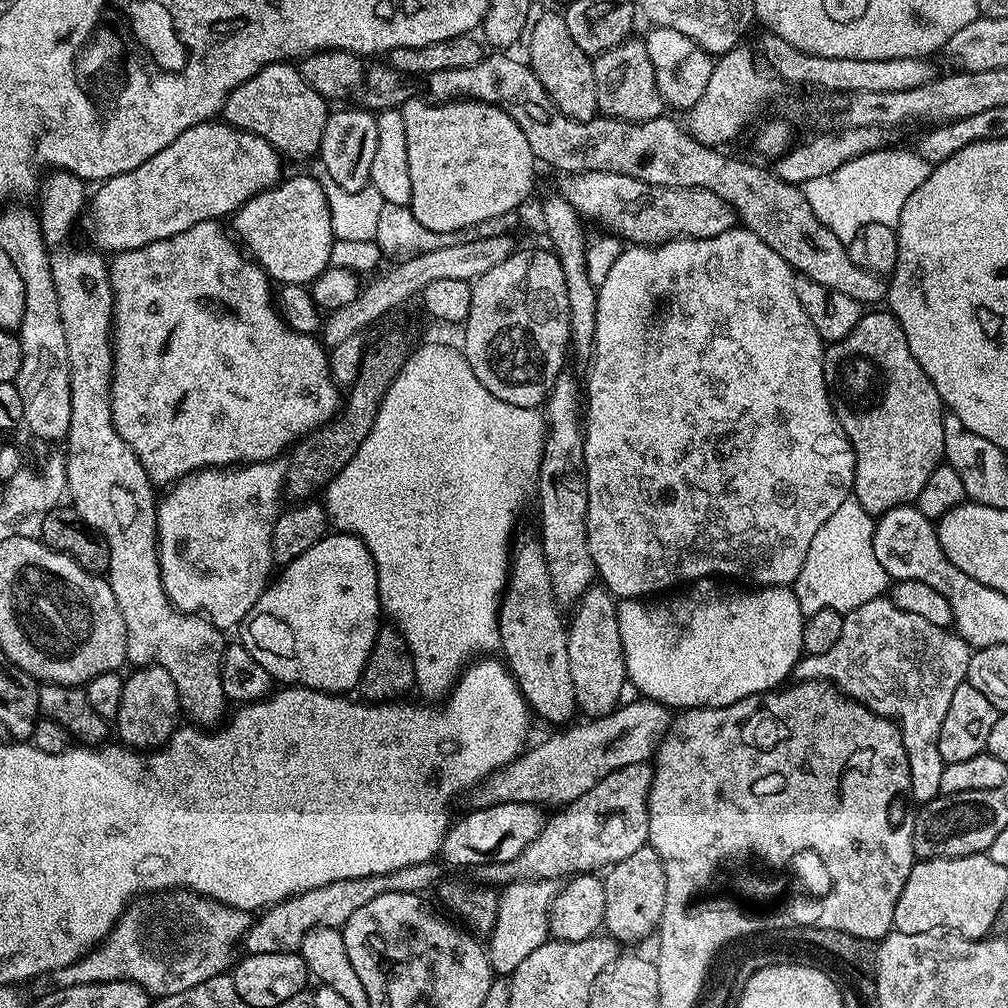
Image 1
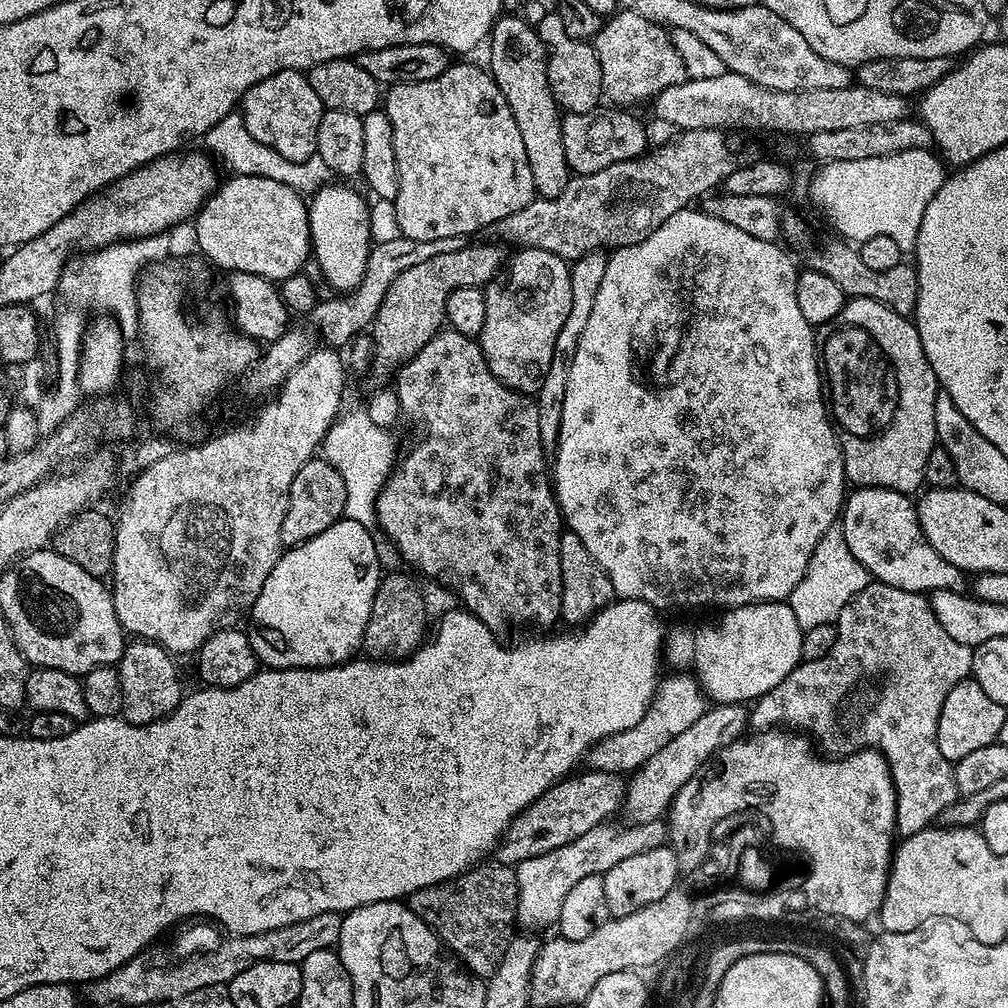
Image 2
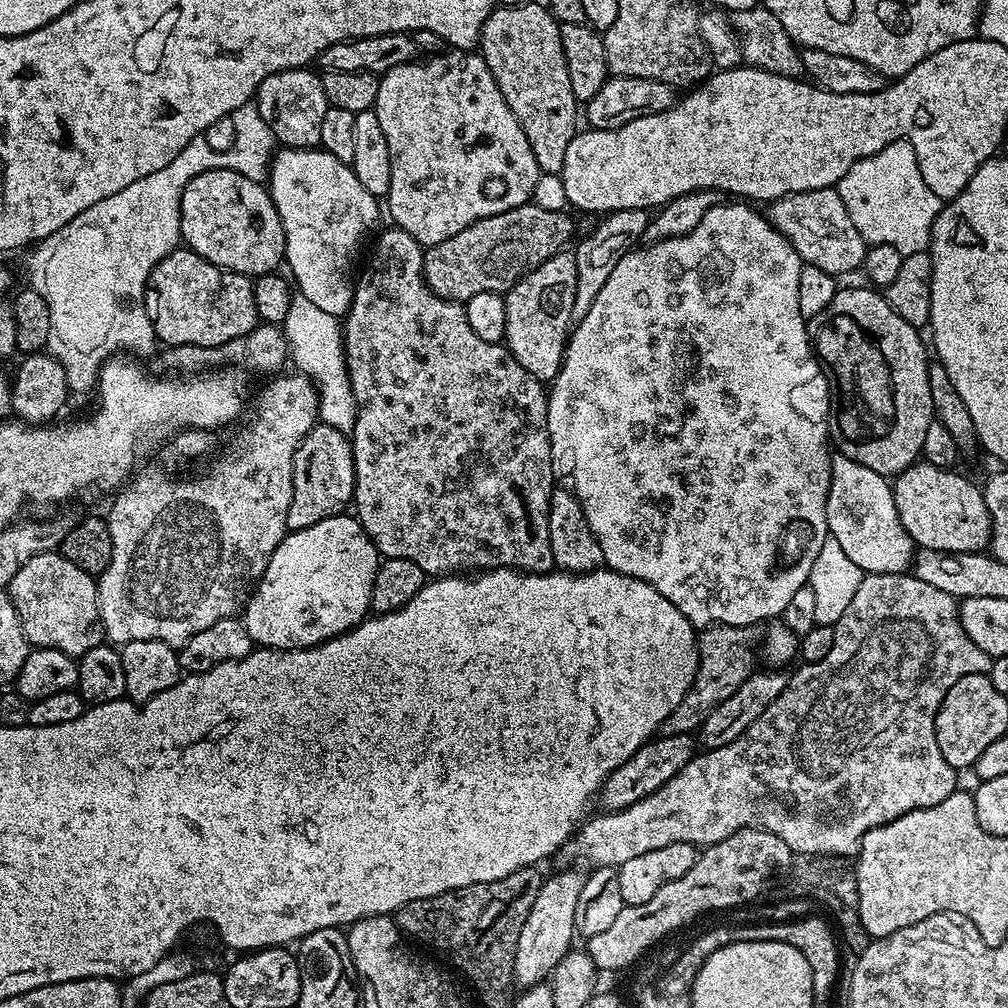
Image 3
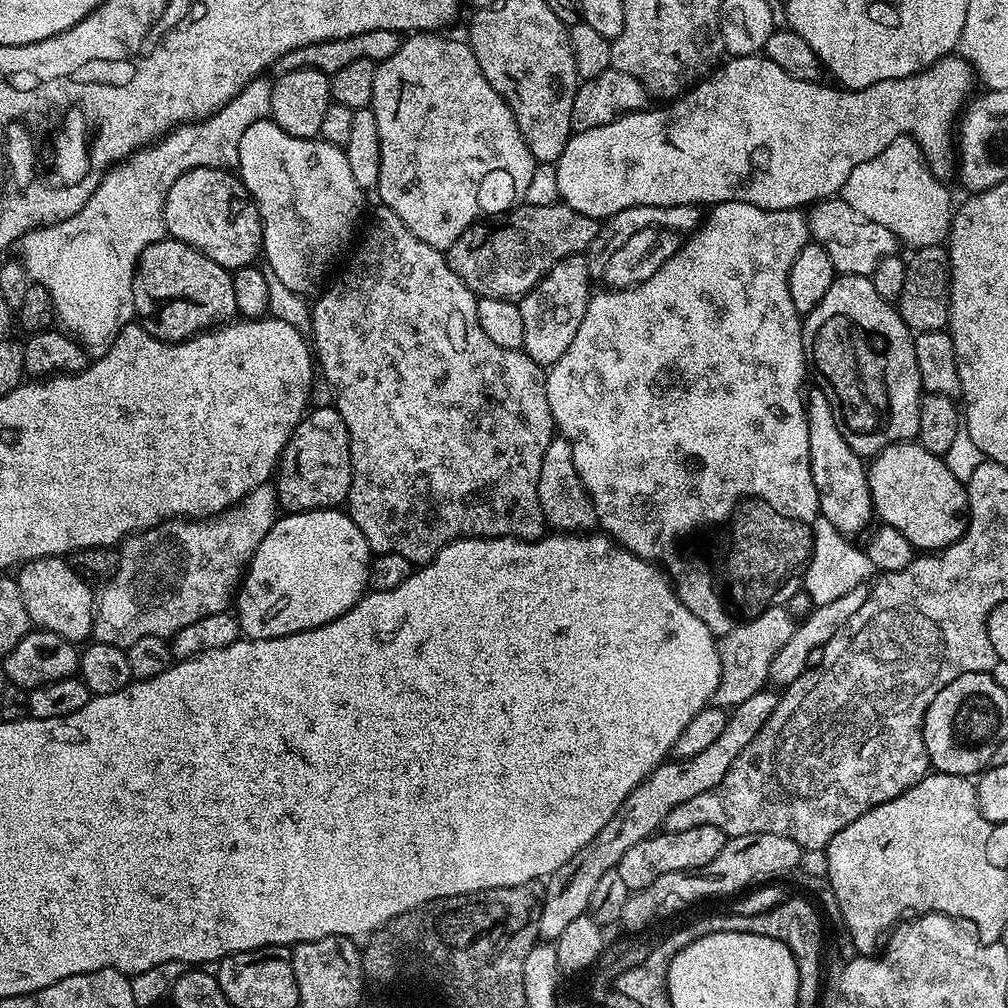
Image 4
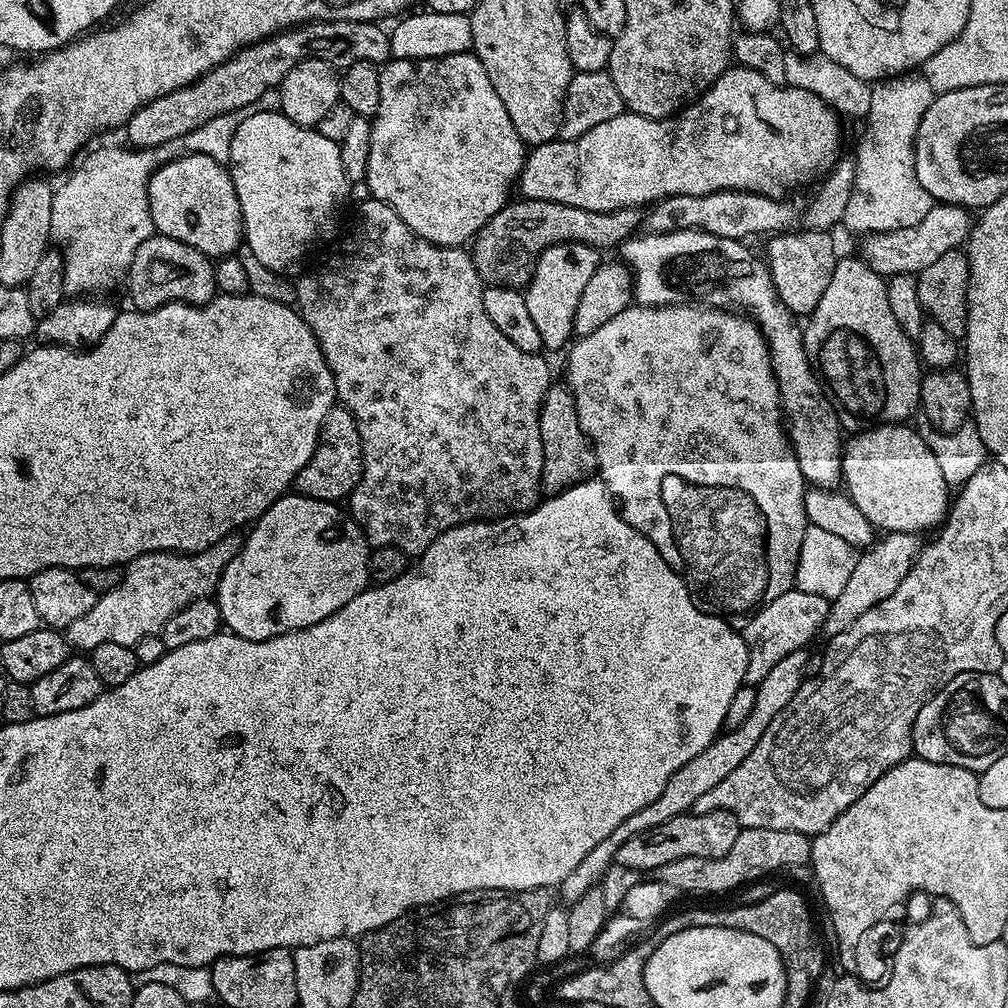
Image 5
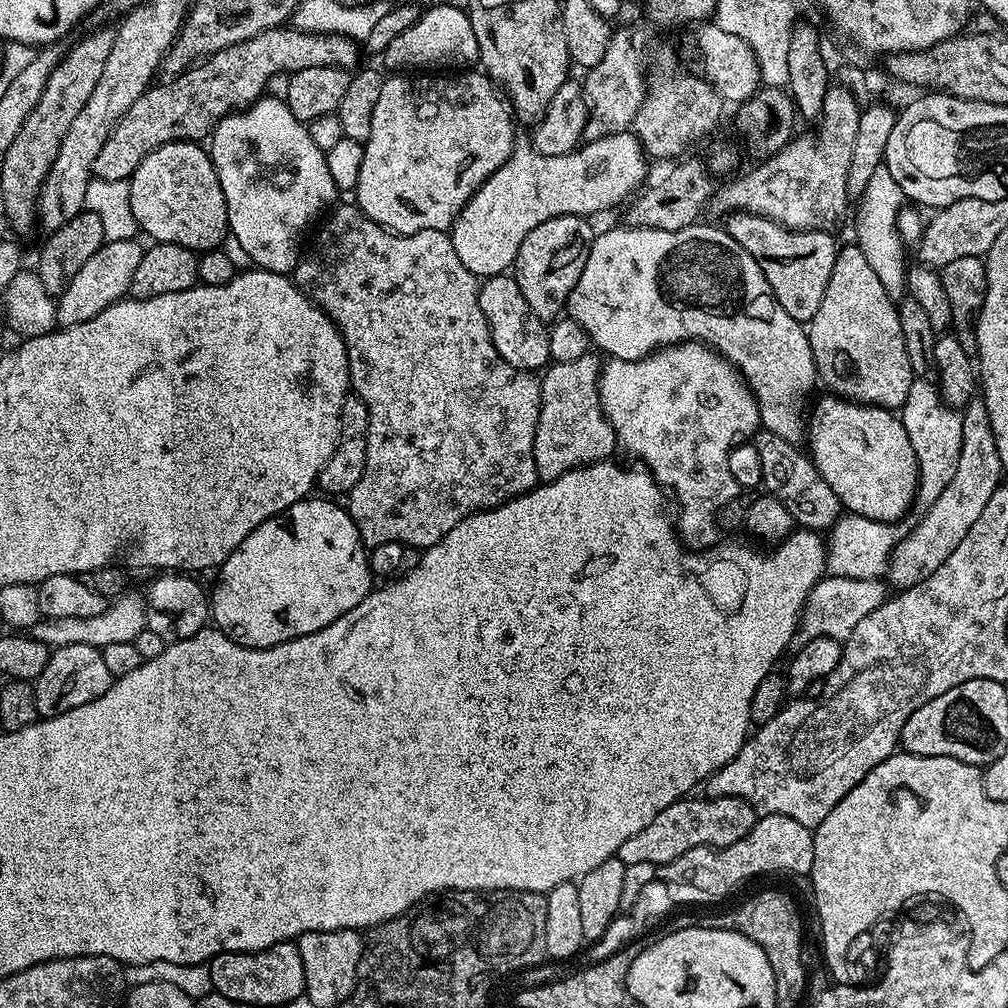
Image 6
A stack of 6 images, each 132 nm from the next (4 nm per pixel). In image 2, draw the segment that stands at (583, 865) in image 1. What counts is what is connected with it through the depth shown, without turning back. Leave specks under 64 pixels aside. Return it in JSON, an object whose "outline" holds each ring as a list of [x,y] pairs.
{"outline":[[[716,704],[705,707],[702,718],[682,730],[667,746],[662,746],[654,758],[647,760],[641,768],[631,773],[624,790],[622,812],[629,821],[654,820],[661,817],[672,806],[672,800],[690,778],[701,771],[708,759],[715,757],[720,749],[739,741],[745,735],[744,727],[750,724],[750,712],[743,704]]]}

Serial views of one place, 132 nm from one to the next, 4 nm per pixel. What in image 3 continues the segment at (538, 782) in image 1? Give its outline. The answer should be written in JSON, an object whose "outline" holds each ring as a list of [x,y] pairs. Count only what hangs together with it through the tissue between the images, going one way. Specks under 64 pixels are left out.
{"outline":[[[713,624],[710,628],[705,628],[696,637],[696,649],[698,650],[698,670],[696,680],[692,688],[682,698],[682,702],[666,718],[663,726],[665,733],[673,732],[682,734],[683,732],[695,733],[703,725],[705,718],[711,714],[746,678],[751,676],[754,671],[752,665],[752,651],[758,648],[758,632],[755,627],[735,628],[725,624]]]}

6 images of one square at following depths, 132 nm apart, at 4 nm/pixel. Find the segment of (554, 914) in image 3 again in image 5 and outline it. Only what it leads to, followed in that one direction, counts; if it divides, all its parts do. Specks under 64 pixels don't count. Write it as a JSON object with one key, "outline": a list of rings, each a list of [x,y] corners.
{"outline":[[[801,650],[794,654],[786,654],[786,658],[780,659],[772,667],[770,674],[766,674],[766,678],[762,678],[762,682],[755,685],[756,701],[754,710],[750,710],[750,718],[746,718],[746,722],[742,722],[742,726],[738,726],[738,730],[725,731],[717,736],[713,744],[706,746],[706,750],[702,750],[702,754],[698,754],[698,758],[690,758],[690,762],[686,762],[686,766],[682,766],[682,770],[678,770],[674,774],[674,778],[670,778],[670,782],[666,782],[666,790],[662,794],[658,794],[658,798],[654,798],[654,802],[650,802],[650,806],[642,806],[642,810],[638,810],[638,814],[630,814],[630,818],[626,818],[626,822],[622,822],[622,826],[618,826],[618,830],[614,830],[610,834],[610,838],[602,838],[602,842],[598,842],[598,846],[594,846],[594,850],[590,850],[590,854],[586,854],[586,858],[582,858],[582,862],[578,862],[578,866],[574,866],[574,870],[570,870],[570,874],[566,874],[566,878],[558,885],[558,893],[560,892],[561,898],[565,900],[561,900],[565,905],[570,906],[574,902],[578,902],[578,898],[582,898],[582,894],[586,894],[586,890],[599,885],[606,870],[614,863],[618,854],[618,846],[622,846],[622,842],[634,838],[634,834],[642,834],[654,826],[662,826],[662,822],[670,822],[670,818],[678,818],[691,812],[694,802],[698,802],[698,798],[702,798],[702,794],[714,790],[714,786],[718,786],[718,782],[722,782],[722,778],[728,777],[736,767],[742,766],[746,754],[750,754],[750,750],[754,750],[754,746],[758,746],[762,734],[766,734],[766,726],[770,726],[770,722],[774,722],[774,718],[778,714],[782,714],[782,710],[788,705],[790,698],[794,698],[794,694],[798,694],[801,684],[806,679],[804,671],[808,655],[807,651]]]}

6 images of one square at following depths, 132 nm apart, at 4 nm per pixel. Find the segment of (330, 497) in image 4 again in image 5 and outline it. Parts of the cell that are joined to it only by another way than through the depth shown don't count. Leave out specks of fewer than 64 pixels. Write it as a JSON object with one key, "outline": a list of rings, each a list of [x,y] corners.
{"outline":[[[333,406],[326,414],[320,431],[320,443],[306,466],[296,476],[295,491],[306,498],[340,502],[351,497],[364,469],[364,455],[360,449],[358,426],[352,413],[343,406]]]}

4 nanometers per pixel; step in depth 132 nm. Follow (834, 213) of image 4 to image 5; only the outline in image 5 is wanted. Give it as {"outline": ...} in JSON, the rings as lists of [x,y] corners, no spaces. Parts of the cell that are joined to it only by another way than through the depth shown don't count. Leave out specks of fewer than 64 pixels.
{"outline":[[[936,202],[926,218],[922,218],[922,222],[914,222],[914,226],[865,235],[862,258],[879,276],[885,278],[894,274],[918,273],[926,270],[926,266],[931,266],[937,258],[942,258],[942,254],[957,251],[967,241],[973,223],[969,209],[961,208],[958,204]]]}

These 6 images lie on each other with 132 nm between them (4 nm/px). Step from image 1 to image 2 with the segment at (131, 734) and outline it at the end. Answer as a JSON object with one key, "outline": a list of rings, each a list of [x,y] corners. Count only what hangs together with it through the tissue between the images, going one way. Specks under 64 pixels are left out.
{"outline":[[[142,638],[127,643],[123,656],[116,665],[122,682],[121,717],[132,725],[148,725],[168,716],[180,704],[184,689],[173,661],[173,655],[163,647]]]}

